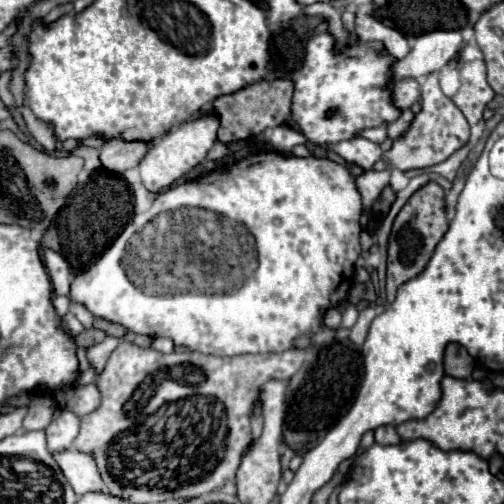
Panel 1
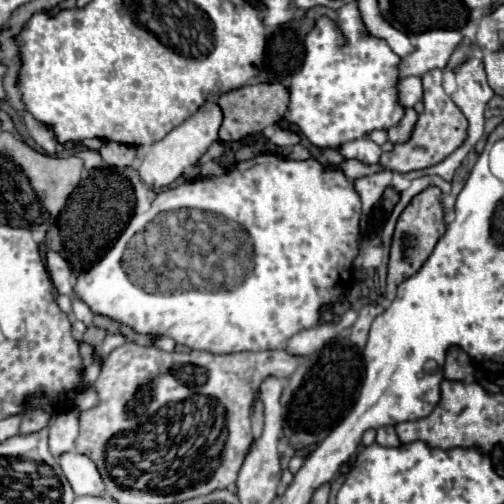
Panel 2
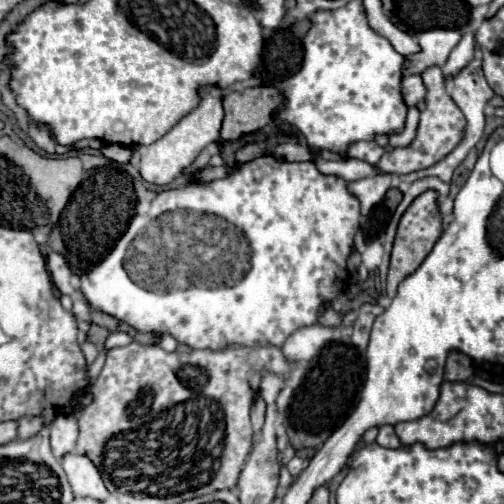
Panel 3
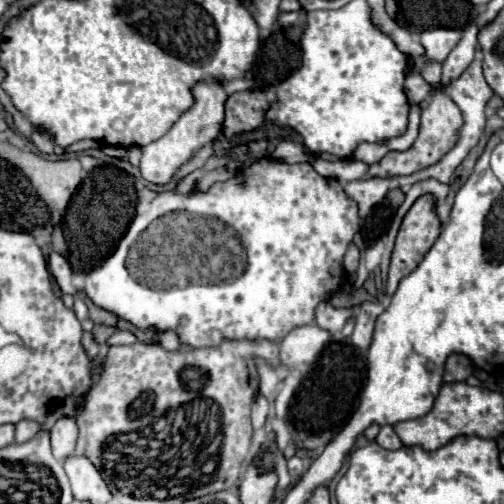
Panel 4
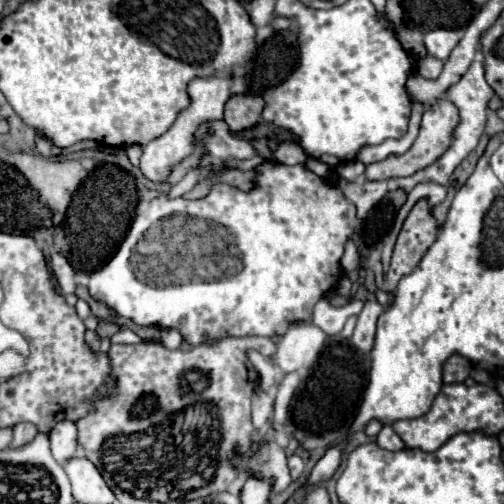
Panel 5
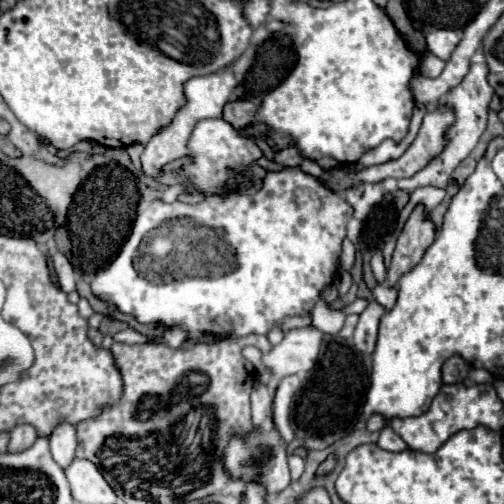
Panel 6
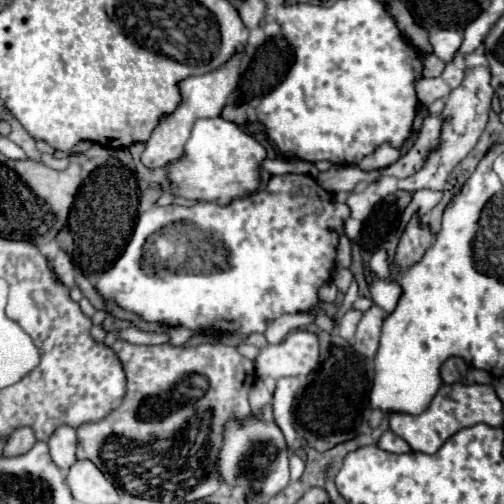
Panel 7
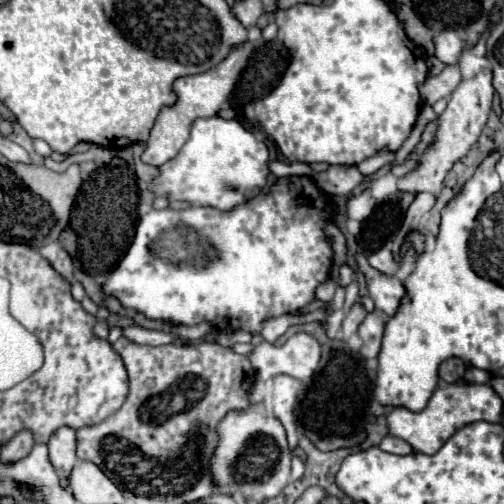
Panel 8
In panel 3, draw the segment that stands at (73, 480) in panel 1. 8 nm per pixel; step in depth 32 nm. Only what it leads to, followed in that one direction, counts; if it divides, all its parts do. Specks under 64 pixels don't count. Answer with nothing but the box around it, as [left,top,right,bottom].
[62,454,108,502]

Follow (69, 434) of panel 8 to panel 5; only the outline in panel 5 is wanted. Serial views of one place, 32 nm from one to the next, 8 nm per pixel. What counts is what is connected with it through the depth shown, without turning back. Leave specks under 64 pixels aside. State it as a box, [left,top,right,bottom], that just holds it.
[50,420,76,466]

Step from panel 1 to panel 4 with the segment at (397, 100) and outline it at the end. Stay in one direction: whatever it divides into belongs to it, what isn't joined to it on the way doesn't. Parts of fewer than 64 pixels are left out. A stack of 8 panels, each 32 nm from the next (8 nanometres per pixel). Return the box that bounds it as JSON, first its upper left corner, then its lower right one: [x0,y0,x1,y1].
[404,72,436,104]

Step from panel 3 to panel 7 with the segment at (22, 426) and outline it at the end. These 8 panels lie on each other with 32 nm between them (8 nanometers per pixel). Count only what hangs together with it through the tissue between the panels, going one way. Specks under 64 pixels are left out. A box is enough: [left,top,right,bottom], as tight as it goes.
[4,428,36,456]

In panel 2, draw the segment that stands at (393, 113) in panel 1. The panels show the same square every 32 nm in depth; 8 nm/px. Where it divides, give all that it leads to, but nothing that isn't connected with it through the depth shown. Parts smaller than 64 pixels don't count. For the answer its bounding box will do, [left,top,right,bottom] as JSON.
[284,2,404,148]

